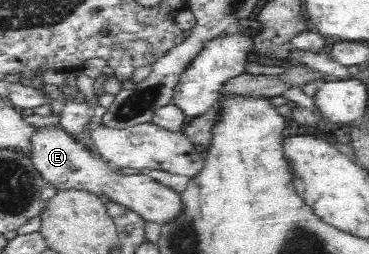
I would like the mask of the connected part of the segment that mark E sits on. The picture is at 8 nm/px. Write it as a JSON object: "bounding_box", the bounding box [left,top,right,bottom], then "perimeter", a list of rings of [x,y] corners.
{"bounding_box":[30,127,181,224],"perimeter":[[[61,127],[36,128],[30,136],[30,159],[47,182],[61,190],[85,190],[105,202],[114,202],[142,216],[145,220],[163,224],[175,218],[181,210],[180,193],[153,180],[145,174],[123,174],[119,167],[105,160],[97,152],[87,149],[83,142]]]}

